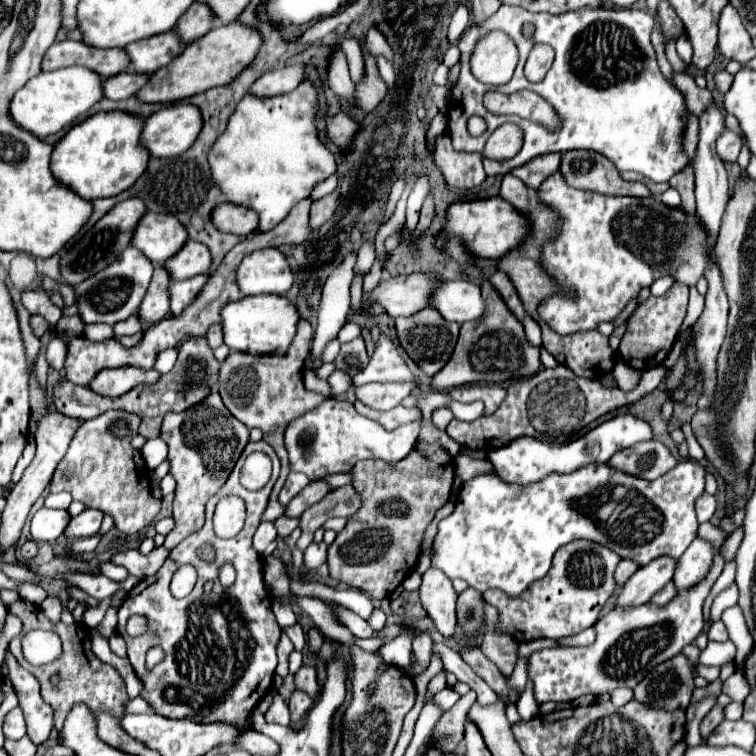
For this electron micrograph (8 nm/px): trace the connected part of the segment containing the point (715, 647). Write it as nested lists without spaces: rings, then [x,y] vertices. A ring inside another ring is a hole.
[[[709,642],[699,656],[699,664],[703,666],[721,666],[729,660],[735,660],[735,644],[731,642]]]

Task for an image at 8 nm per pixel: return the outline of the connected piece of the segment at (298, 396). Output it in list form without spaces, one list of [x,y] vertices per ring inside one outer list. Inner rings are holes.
[[[301,318],[299,322],[301,322],[301,328],[297,328],[293,344],[289,346],[289,350],[285,354],[249,356],[243,352],[231,352],[219,368],[219,394],[221,394],[227,410],[237,420],[241,420],[249,430],[259,428],[263,432],[263,440],[277,452],[277,456],[281,460],[281,476],[277,478],[273,492],[269,496],[269,504],[263,512],[263,520],[269,520],[269,522],[277,520],[285,512],[285,508],[277,500],[279,490],[283,488],[287,474],[291,472],[289,456],[287,456],[287,448],[285,448],[285,438],[283,438],[285,428],[289,426],[291,420],[301,418],[305,412],[317,408],[325,400],[323,394],[309,392],[303,386],[303,362],[305,362],[307,354],[311,352],[313,328],[305,318]]]

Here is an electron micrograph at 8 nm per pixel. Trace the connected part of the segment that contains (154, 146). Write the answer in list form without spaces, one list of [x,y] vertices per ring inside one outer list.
[[[191,104],[163,106],[145,118],[141,146],[151,158],[175,158],[195,142],[199,128],[203,128],[199,108]]]

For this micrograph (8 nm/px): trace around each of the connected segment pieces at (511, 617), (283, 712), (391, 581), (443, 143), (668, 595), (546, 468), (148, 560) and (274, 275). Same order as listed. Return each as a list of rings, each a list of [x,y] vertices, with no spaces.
[[[573,540],[555,552],[549,572],[541,580],[535,580],[519,596],[509,596],[503,590],[489,588],[483,598],[499,608],[499,628],[509,632],[517,642],[575,636],[595,624],[601,608],[613,596],[617,586],[613,572],[619,560],[621,558],[603,544],[591,540]]]
[[[271,690],[271,696],[273,696],[273,702],[271,702],[271,708],[269,712],[265,714],[265,720],[267,722],[277,722],[281,726],[289,726],[289,708],[287,704],[283,702],[283,698],[277,694],[277,690]]]
[[[415,442],[409,456],[405,456],[403,460],[395,464],[387,464],[383,460],[367,458],[355,464],[351,476],[353,476],[353,486],[361,496],[361,508],[355,516],[347,518],[345,528],[337,532],[335,542],[329,546],[329,556],[327,556],[329,574],[339,582],[359,588],[361,592],[369,594],[375,600],[383,600],[415,570],[421,554],[425,528],[433,520],[435,512],[449,500],[451,484],[455,476],[455,460],[439,444]]]
[[[447,132],[437,136],[435,148],[429,154],[429,160],[439,168],[447,186],[469,190],[479,186],[485,180],[481,156],[455,152],[451,148],[451,138],[447,136]]]
[[[671,580],[671,582],[667,582],[667,584],[651,598],[651,602],[655,602],[655,604],[667,604],[675,594],[677,594],[677,588],[675,588],[675,584],[673,584],[673,580]]]
[[[619,414],[603,424],[599,424],[597,428],[589,430],[585,436],[577,438],[571,444],[563,444],[563,446],[549,446],[541,440],[513,440],[511,444],[491,450],[487,454],[487,458],[493,462],[495,472],[499,474],[499,478],[505,484],[517,484],[517,486],[527,486],[533,482],[539,482],[543,478],[547,478],[549,474],[567,474],[567,472],[575,472],[583,466],[589,464],[603,464],[607,462],[619,448],[629,448],[637,442],[643,440],[651,440],[653,438],[653,430],[651,426],[633,416],[633,414]]]
[[[161,546],[161,548],[155,548],[149,556],[143,556],[139,550],[121,552],[121,554],[113,556],[113,562],[119,566],[125,566],[129,570],[129,574],[143,580],[147,576],[153,576],[163,566],[167,556],[169,556],[169,550]]]
[[[277,248],[255,250],[241,260],[237,284],[245,296],[285,294],[293,284],[293,272]]]

